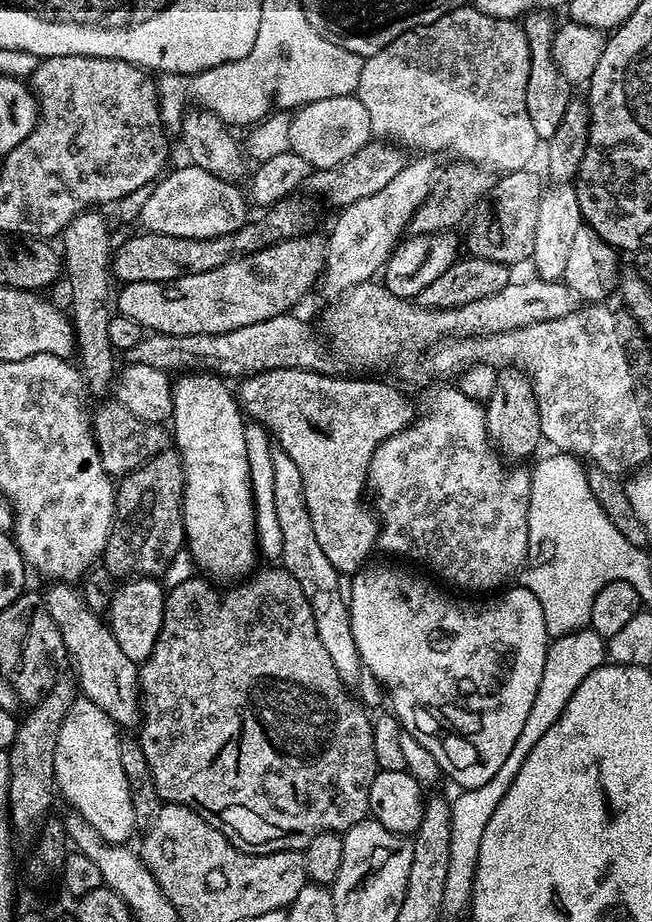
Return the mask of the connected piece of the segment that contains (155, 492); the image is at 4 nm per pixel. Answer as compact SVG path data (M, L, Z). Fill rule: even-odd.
M169 446L163 448L158 454L154 454L154 458L150 458L141 468L135 468L133 472L128 473L115 485L116 489L116 519L112 522L112 529L108 535L108 541L104 547L102 557L102 567L104 567L109 577L124 576L120 578L156 578L159 577L170 566L172 559L178 555L185 547L184 538L184 467L182 466L182 458L175 447Z

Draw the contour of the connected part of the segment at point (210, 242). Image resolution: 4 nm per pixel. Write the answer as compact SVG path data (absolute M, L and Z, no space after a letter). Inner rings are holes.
M147 230L141 236L132 236L124 245L115 249L110 261L110 272L120 279L121 285L130 282L170 282L174 278L186 278L190 274L202 274L206 270L214 270L226 262L241 255L241 235L231 232L225 236L215 236L205 240L194 238L174 238L166 234L158 234Z

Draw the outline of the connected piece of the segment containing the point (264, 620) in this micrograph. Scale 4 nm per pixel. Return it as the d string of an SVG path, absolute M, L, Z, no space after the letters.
M283 566L275 567L261 567L251 578L241 579L231 586L220 587L211 579L194 574L186 582L178 582L178 586L168 588L164 598L164 625L158 634L158 642L154 642L154 650L138 668L142 713L138 739L161 801L181 804L200 813L210 826L217 828L243 852L300 852L310 838L318 834L343 834L355 824L361 824L369 815L370 782L374 782L378 771L374 758L373 717L368 716L367 710L348 693L351 692L349 685L338 678L338 669L318 638L314 610L310 610L310 602L306 602L302 586L298 586L298 581Z

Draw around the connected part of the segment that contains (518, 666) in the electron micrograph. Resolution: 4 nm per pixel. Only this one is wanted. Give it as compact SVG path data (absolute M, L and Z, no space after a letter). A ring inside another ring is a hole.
M380 564L377 568L372 567L365 566L351 577L352 592L350 591L348 601L354 642L358 646L361 665L367 671L369 668L384 683L384 688L392 699L391 711L399 720L403 731L409 732L422 746L430 750L430 754L437 760L440 771L445 777L448 775L454 783L460 784L456 786L461 789L477 788L485 782L490 782L490 778L498 774L498 766L506 762L510 750L514 750L514 742L518 742L518 734L522 734L522 726L526 722L526 717L530 715L530 706L534 706L534 696L538 694L538 682L542 682L542 670L546 666L546 654L550 643L546 630L546 618L542 618L542 605L538 603L538 598L534 598L534 594L523 586L517 586L517 588L508 586L499 594L492 594L487 598L459 600L458 597L451 596L456 594L445 590L435 579L427 575L419 576L418 573L411 572L408 568L399 568L396 564Z

